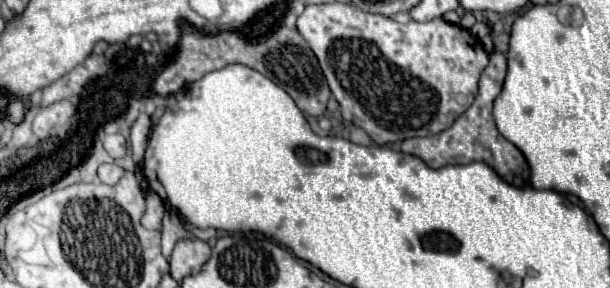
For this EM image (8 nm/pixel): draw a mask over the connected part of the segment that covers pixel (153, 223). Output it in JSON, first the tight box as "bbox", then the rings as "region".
{"bbox":[141,191,165,231],"region":[[[147,191],[145,195],[145,213],[141,217],[141,225],[145,229],[155,229],[155,231],[161,231],[161,219],[165,215],[165,207],[163,207],[163,201],[157,193],[151,193]]]}

